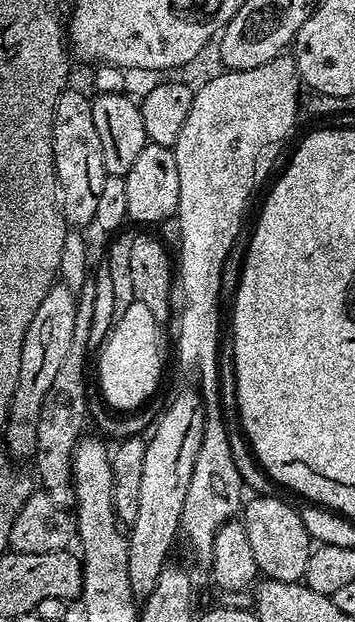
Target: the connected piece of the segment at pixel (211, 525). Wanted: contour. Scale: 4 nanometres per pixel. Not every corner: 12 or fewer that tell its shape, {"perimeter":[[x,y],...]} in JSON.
{"perimeter":[[291,55],[194,90],[173,146],[171,308],[207,411],[181,537],[245,504],[219,408],[219,292],[259,156],[299,117]]}

